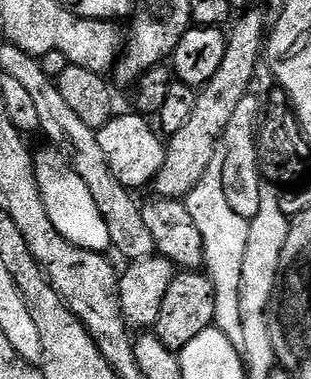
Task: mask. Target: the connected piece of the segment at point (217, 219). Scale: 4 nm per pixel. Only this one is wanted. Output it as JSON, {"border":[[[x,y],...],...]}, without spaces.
{"border":[[[216,155],[200,183],[185,197],[184,203],[188,207],[188,215],[192,215],[192,223],[196,223],[196,231],[200,231],[200,239],[204,243],[204,272],[209,277],[212,287],[216,291],[216,315],[214,325],[227,337],[230,342],[237,347],[244,343],[244,323],[240,319],[240,275],[244,275],[244,251],[248,251],[248,227],[246,221],[236,211],[232,211],[232,206],[228,204],[227,197],[224,196],[224,159]]]}

